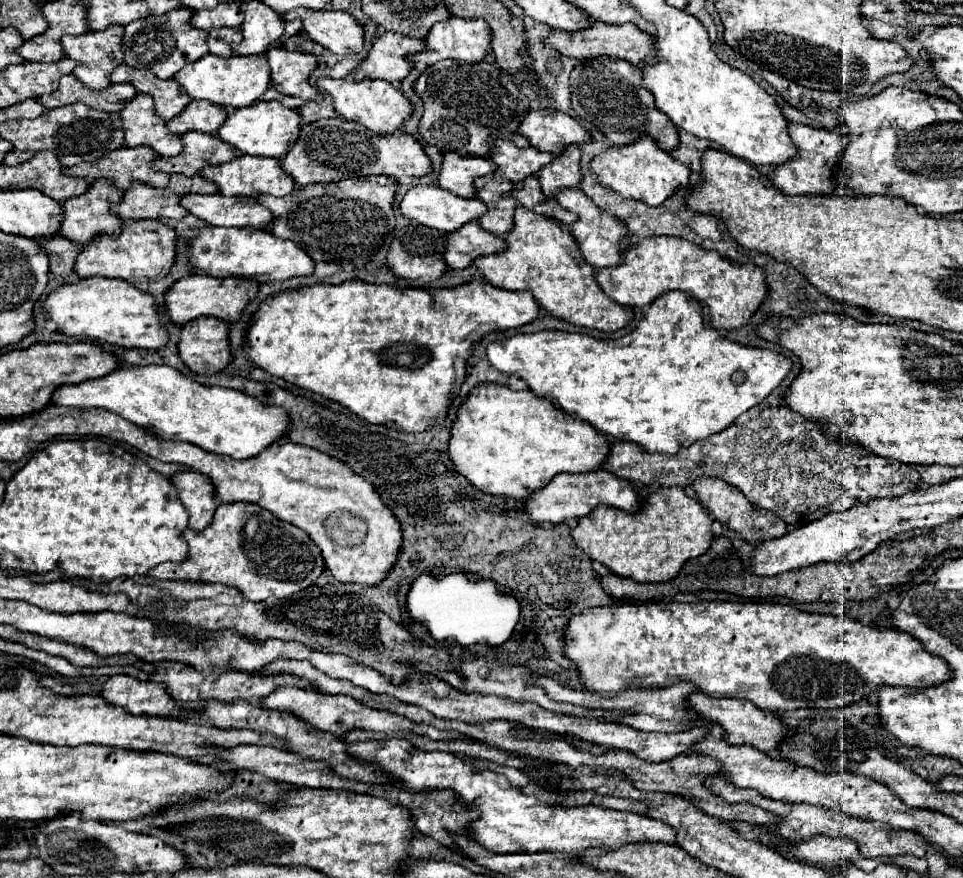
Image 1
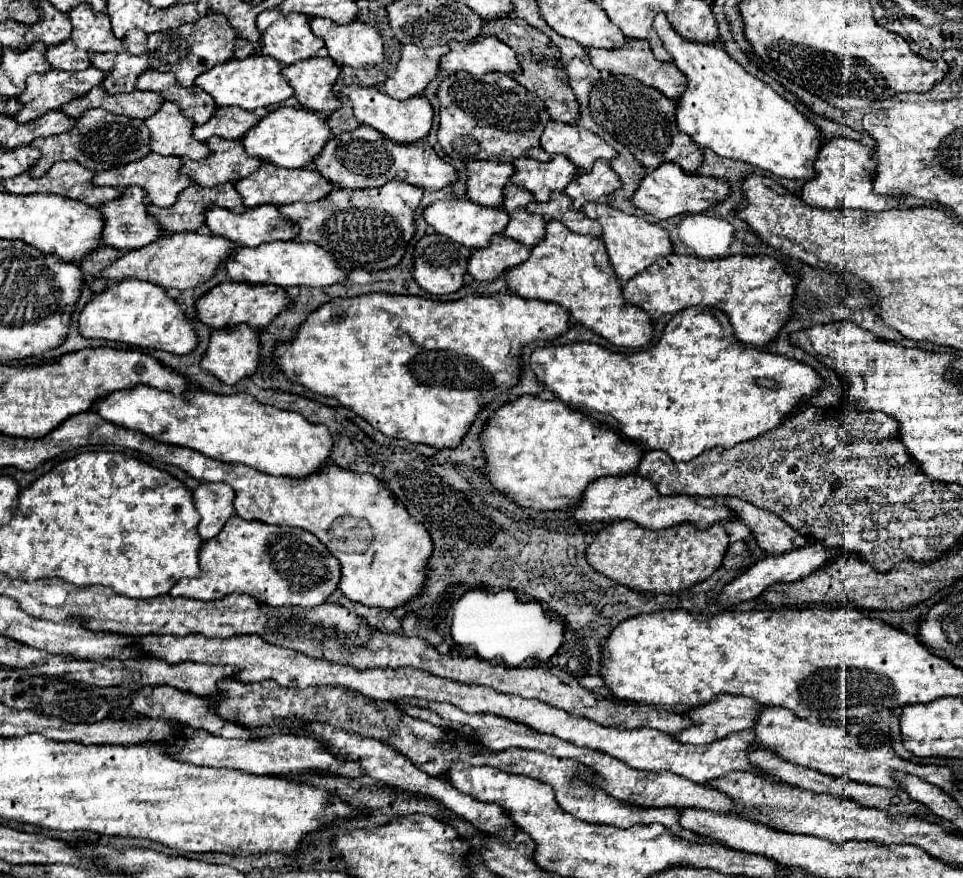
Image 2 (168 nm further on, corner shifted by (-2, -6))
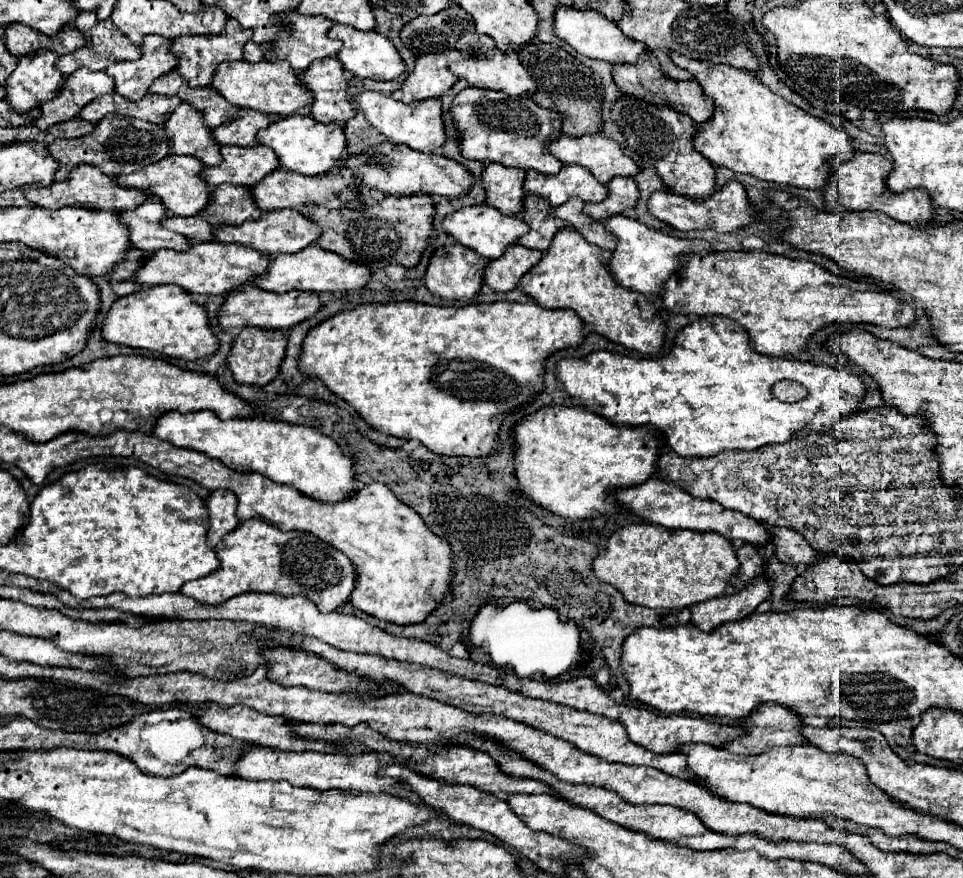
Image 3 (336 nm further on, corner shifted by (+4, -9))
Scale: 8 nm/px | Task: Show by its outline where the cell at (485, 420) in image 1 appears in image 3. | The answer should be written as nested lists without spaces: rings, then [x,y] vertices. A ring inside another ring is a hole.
[[[544,406],[524,416],[514,428],[514,476],[518,490],[532,504],[564,518],[598,518],[602,514],[620,512],[616,502],[608,502],[608,490],[646,482],[656,472],[656,460],[664,442],[650,428],[616,428],[612,422],[588,412],[582,406]]]

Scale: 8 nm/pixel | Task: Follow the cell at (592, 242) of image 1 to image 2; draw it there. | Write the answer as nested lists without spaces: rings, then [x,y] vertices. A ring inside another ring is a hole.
[[[588,203],[588,205],[584,205],[582,211],[590,219],[594,219],[602,225],[602,239],[604,239],[606,251],[608,251],[612,267],[614,267],[614,271],[622,283],[630,281],[632,277],[636,277],[638,273],[648,269],[656,259],[670,255],[674,251],[668,231],[658,227],[658,225],[648,223],[646,219],[638,219],[634,215],[612,209],[608,203]]]

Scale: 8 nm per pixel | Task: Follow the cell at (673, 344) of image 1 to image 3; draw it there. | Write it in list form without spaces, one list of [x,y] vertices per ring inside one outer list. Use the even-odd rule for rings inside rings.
[[[700,316],[696,318],[692,324],[684,326],[682,330],[678,330],[676,338],[674,338],[674,346],[672,350],[664,356],[664,358],[632,358],[632,356],[624,356],[624,354],[614,354],[614,352],[606,352],[606,350],[600,350],[600,352],[592,352],[584,358],[562,358],[556,362],[556,378],[560,384],[564,384],[566,392],[578,400],[584,408],[588,408],[590,412],[610,420],[612,424],[616,426],[632,426],[632,428],[640,428],[640,426],[648,426],[650,430],[658,432],[666,446],[670,450],[674,450],[678,456],[682,458],[708,458],[708,456],[718,456],[720,452],[724,450],[754,450],[754,448],[760,448],[760,446],[766,446],[766,444],[772,444],[772,442],[786,442],[794,436],[798,436],[800,432],[830,432],[832,430],[832,424],[852,412],[858,410],[858,404],[860,404],[860,398],[864,396],[864,382],[858,374],[854,374],[852,370],[848,368],[830,368],[830,366],[816,366],[816,364],[810,364],[810,362],[800,362],[796,358],[772,358],[772,356],[766,356],[766,354],[760,354],[756,352],[752,346],[750,346],[750,340],[748,340],[748,334],[736,324],[736,320],[732,318],[726,318],[726,316]],[[778,380],[794,380],[794,382],[800,382],[804,388],[806,388],[806,398],[802,398],[800,402],[794,402],[794,404],[788,404],[788,402],[780,402],[772,396],[770,388],[774,382]]]

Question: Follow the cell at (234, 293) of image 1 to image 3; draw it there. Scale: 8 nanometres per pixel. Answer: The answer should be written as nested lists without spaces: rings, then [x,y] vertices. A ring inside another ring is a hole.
[[[246,284],[238,290],[228,292],[228,298],[222,302],[218,310],[218,326],[222,330],[226,328],[242,328],[242,326],[258,326],[266,330],[286,330],[296,326],[298,322],[310,318],[320,308],[320,298],[314,292],[266,292],[262,288],[256,288],[252,284]]]

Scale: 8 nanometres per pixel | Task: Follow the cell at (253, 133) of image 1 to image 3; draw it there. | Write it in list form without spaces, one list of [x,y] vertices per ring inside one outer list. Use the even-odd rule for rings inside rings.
[[[288,116],[278,122],[272,122],[268,128],[258,132],[258,142],[264,146],[270,146],[276,152],[278,164],[284,170],[316,176],[332,170],[336,166],[336,160],[344,158],[344,146],[346,146],[346,136],[338,124],[320,124],[314,122],[310,116]]]

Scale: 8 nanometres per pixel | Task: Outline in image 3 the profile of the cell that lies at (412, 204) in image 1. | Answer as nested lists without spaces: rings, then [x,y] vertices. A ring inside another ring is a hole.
[[[486,204],[460,208],[452,214],[448,214],[442,220],[442,226],[444,226],[446,234],[450,234],[456,242],[460,242],[462,246],[474,250],[476,254],[480,254],[488,260],[500,258],[508,244],[514,244],[520,238],[520,234],[528,232],[528,226],[524,224],[524,220],[520,220],[518,216],[504,216],[500,210],[496,210],[492,206],[486,206]]]

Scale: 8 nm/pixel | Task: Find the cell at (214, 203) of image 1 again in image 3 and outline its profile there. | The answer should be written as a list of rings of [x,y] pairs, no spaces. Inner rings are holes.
[[[270,210],[264,212],[258,220],[246,220],[242,226],[214,226],[214,240],[218,242],[238,242],[250,246],[262,254],[276,254],[276,252],[298,252],[310,246],[320,234],[320,228],[304,218],[298,210]]]

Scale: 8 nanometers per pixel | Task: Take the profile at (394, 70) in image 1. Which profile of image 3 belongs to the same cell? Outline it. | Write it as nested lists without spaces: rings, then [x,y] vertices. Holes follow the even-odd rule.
[[[446,50],[446,52],[436,52],[436,54],[424,54],[424,56],[418,56],[416,58],[416,66],[414,70],[408,74],[408,78],[402,82],[400,86],[400,100],[404,104],[410,104],[410,102],[416,102],[416,100],[426,100],[426,98],[440,98],[458,78],[448,70],[448,52],[452,50]]]

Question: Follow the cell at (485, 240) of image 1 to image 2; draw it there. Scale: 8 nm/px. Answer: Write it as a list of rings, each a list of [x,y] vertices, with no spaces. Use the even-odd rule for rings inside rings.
[[[498,235],[486,249],[476,249],[468,261],[468,273],[478,281],[502,277],[508,269],[522,265],[530,257],[530,247]]]

